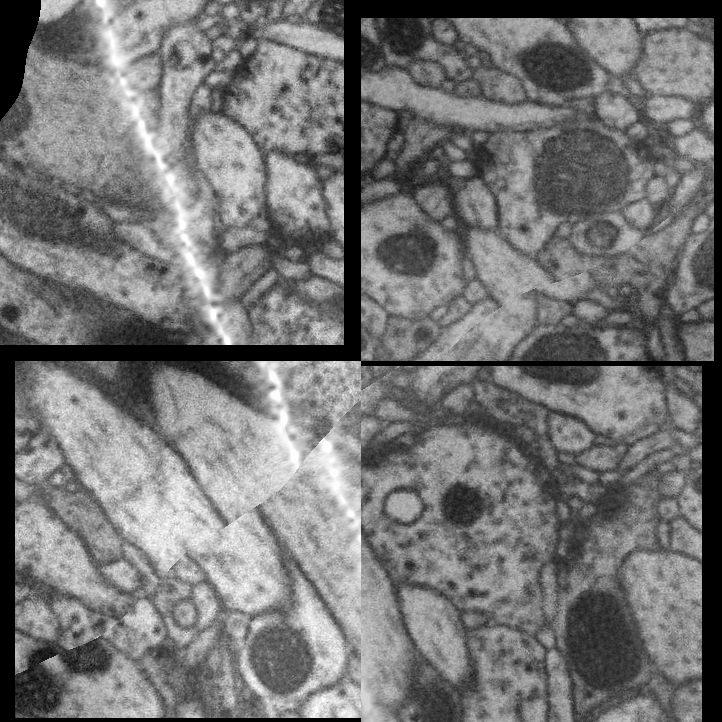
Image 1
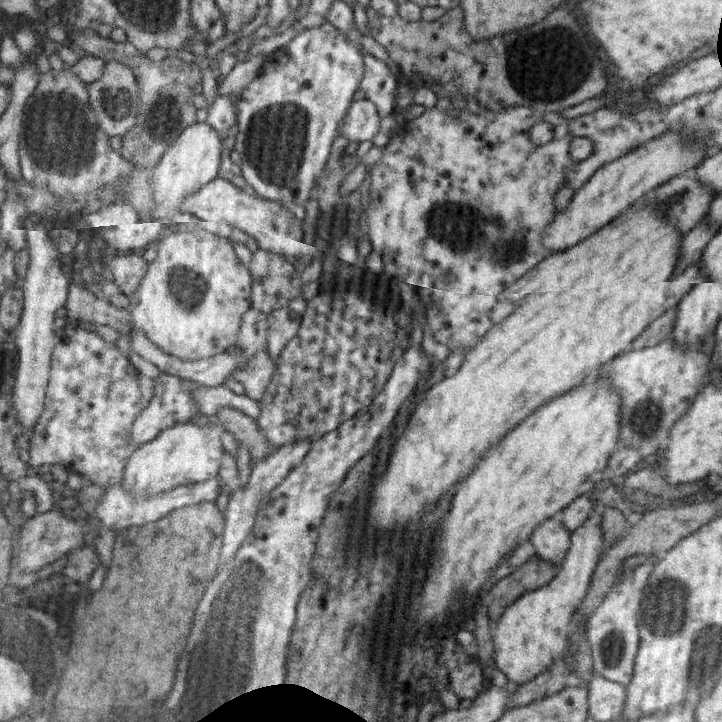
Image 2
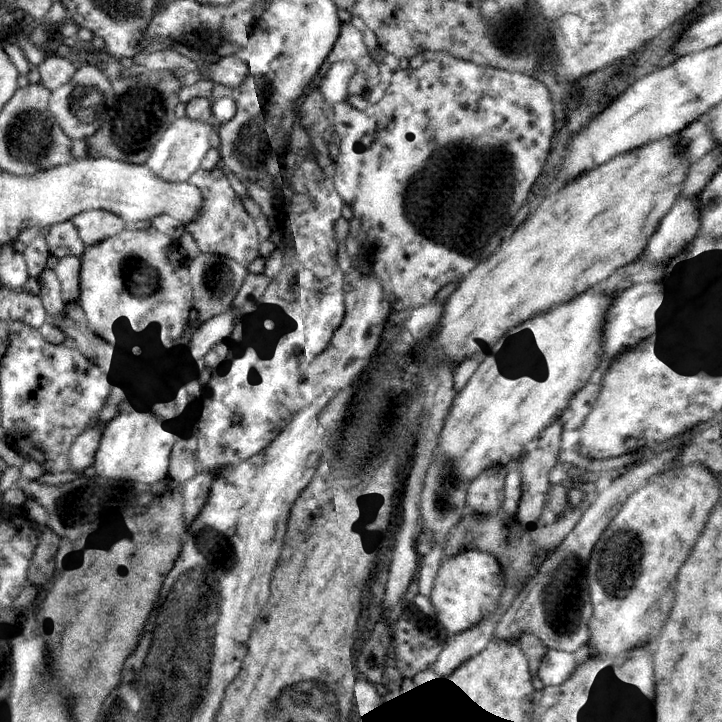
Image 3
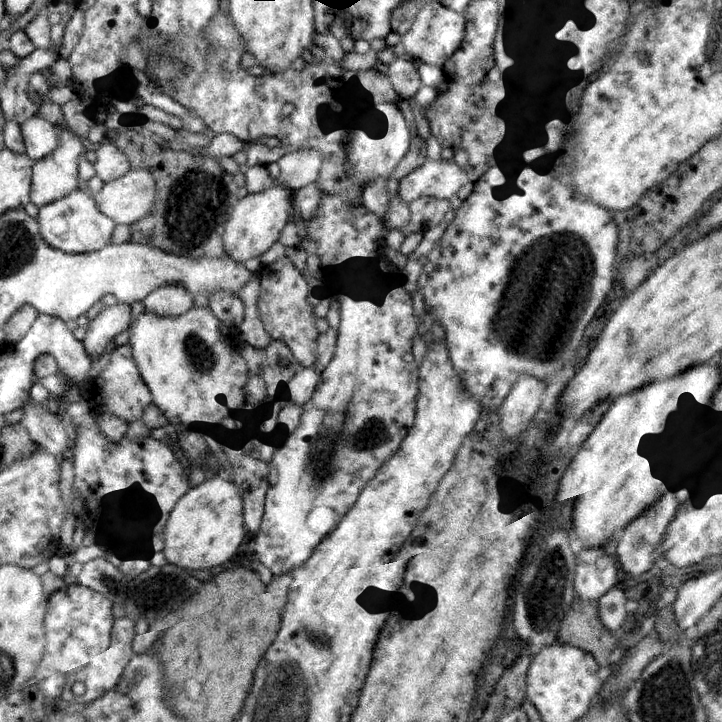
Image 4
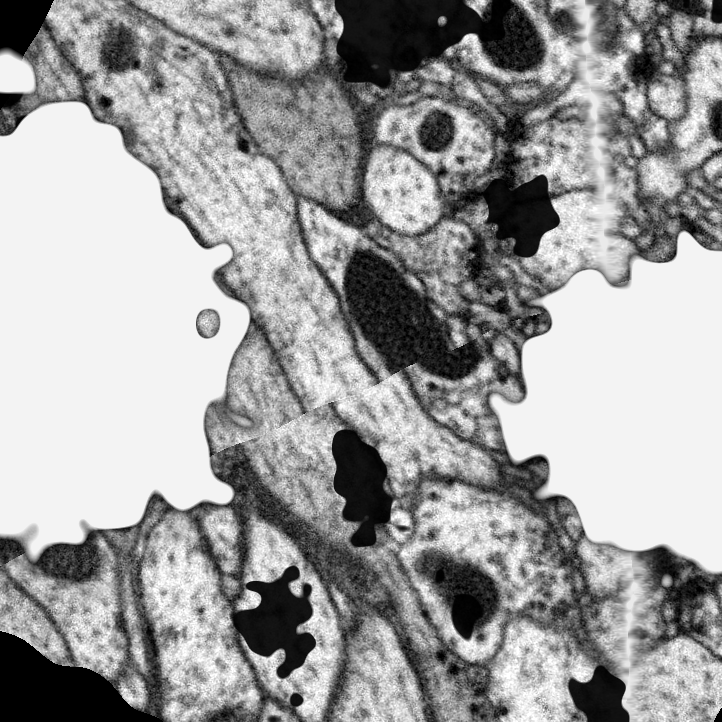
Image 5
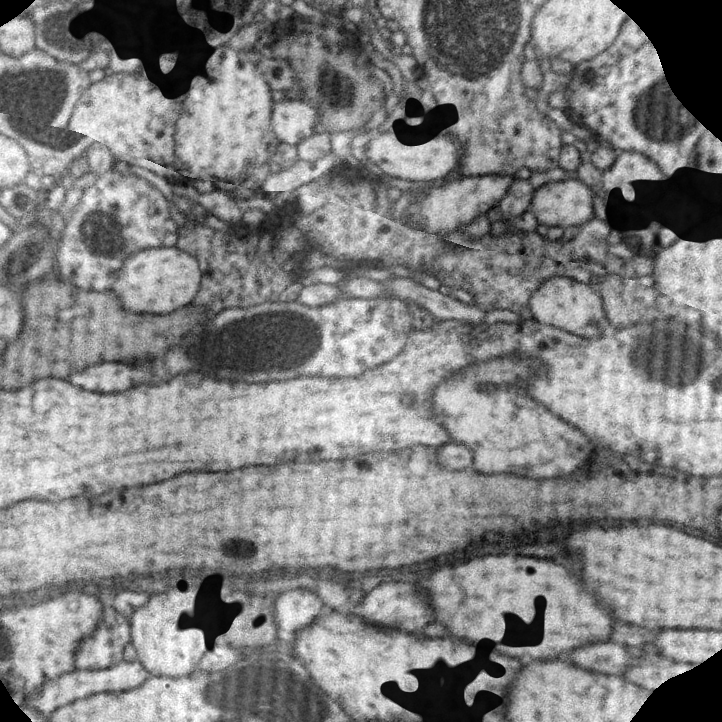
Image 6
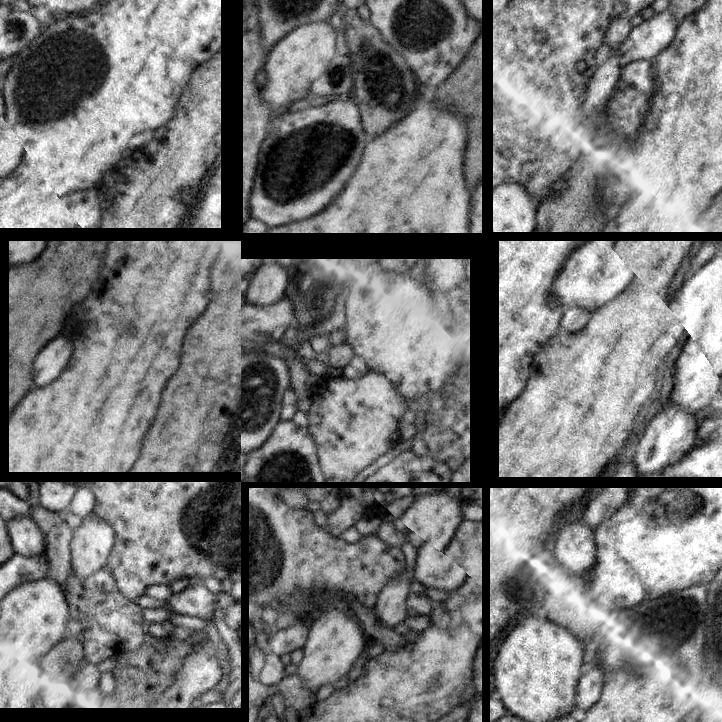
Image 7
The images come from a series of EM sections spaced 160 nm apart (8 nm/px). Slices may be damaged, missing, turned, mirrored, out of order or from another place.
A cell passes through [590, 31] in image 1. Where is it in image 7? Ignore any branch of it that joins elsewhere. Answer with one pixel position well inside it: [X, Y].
[34, 618]

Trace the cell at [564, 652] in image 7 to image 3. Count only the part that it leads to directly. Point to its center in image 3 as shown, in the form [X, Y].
[469, 587]

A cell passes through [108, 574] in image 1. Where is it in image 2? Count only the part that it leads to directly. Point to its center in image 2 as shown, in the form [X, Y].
[551, 541]

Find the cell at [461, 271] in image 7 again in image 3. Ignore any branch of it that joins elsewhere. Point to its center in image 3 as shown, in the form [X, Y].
[94, 228]

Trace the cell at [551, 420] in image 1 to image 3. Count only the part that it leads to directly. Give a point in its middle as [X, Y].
[335, 85]

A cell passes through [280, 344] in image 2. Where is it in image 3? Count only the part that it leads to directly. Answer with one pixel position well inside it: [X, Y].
[253, 287]

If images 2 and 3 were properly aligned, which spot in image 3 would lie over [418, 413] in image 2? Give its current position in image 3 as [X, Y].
[369, 380]

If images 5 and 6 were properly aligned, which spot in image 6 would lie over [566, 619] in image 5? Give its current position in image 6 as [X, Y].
[593, 355]

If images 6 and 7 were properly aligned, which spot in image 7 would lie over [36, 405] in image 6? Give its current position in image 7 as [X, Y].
[44, 417]

